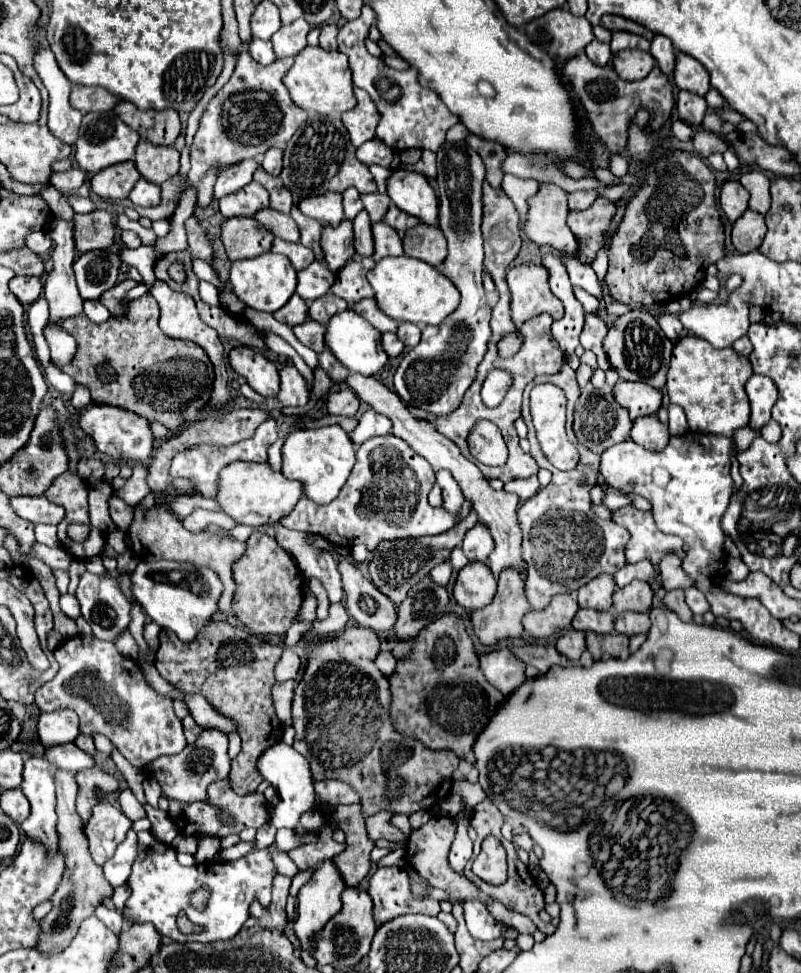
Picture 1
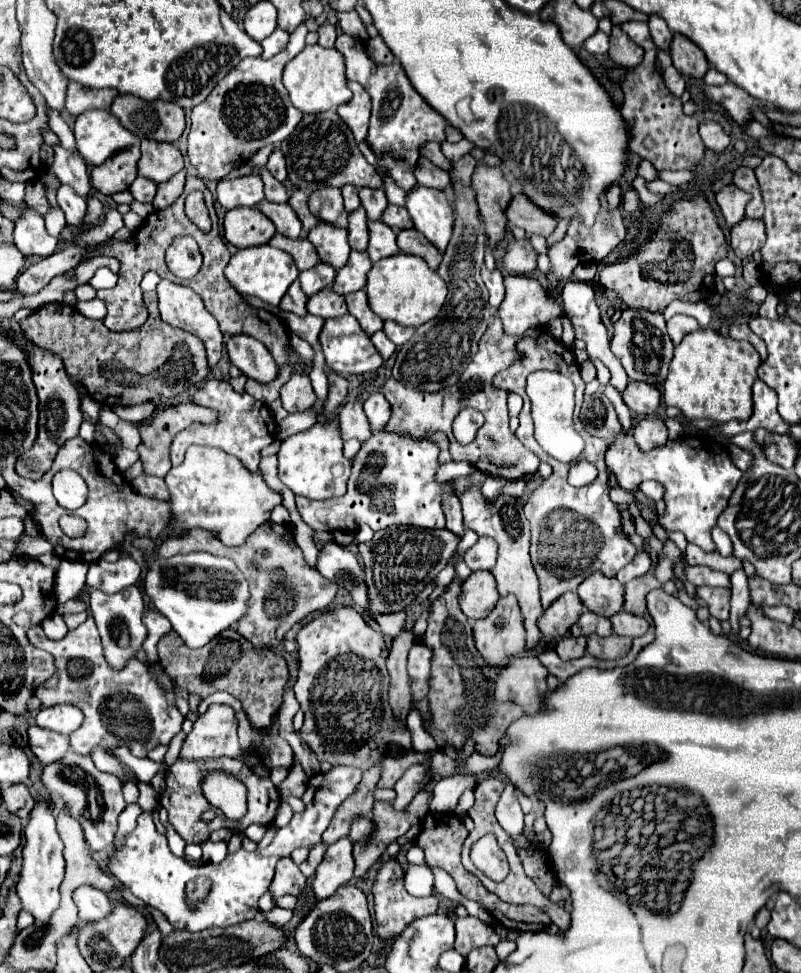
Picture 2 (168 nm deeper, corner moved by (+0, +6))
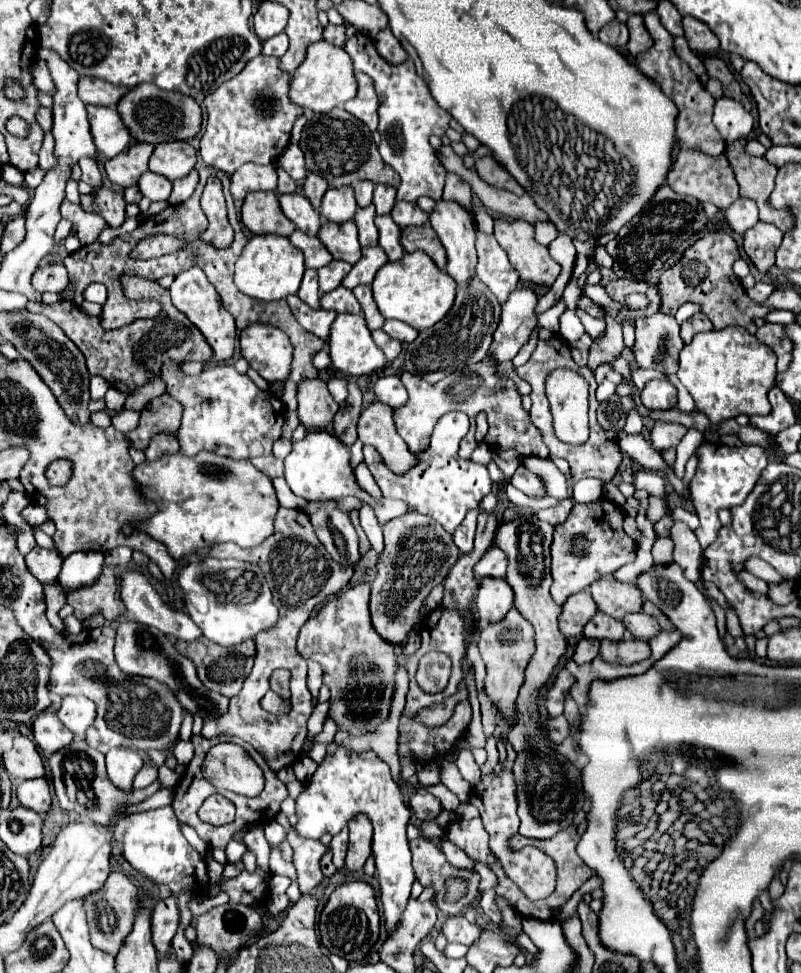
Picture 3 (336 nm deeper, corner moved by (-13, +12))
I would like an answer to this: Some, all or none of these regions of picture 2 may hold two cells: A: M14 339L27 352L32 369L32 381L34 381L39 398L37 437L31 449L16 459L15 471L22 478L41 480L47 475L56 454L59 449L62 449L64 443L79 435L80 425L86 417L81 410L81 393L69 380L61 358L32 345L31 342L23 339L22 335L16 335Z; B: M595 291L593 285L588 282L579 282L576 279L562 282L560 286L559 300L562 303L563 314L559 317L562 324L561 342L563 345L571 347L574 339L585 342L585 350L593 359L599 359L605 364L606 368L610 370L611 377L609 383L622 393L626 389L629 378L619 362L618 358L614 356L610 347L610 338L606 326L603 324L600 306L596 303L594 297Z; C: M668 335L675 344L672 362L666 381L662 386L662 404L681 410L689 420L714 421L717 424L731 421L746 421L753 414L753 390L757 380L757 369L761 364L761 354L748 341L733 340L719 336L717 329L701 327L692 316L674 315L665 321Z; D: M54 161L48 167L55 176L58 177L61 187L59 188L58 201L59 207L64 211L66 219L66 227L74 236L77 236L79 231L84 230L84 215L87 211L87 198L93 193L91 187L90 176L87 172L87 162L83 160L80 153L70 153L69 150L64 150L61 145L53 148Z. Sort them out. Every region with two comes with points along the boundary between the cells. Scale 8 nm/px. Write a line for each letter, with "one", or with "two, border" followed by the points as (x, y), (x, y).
A: one
B: two, border (563, 312), (571, 321), (575, 337)
C: two, border (701, 327), (690, 331), (675, 345)
D: two, border (61, 185), (68, 184), (78, 195), (86, 199)

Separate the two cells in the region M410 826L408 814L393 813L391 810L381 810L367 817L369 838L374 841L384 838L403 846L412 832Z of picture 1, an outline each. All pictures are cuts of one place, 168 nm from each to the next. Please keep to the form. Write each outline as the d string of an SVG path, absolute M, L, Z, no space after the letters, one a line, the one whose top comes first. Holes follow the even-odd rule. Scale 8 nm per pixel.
M381 810L380 812L377 812L377 814L367 817L369 838L374 839L374 841L377 841L379 838L384 838L397 843L399 846L403 846L403 843L407 841L407 838L401 830L390 822L392 816L394 816L393 811Z
M394 813L394 816L392 816L391 821L396 828L401 830L402 833L404 833L405 837L408 838L410 833L412 832L410 828L410 822L409 822L409 815L403 814L403 813Z

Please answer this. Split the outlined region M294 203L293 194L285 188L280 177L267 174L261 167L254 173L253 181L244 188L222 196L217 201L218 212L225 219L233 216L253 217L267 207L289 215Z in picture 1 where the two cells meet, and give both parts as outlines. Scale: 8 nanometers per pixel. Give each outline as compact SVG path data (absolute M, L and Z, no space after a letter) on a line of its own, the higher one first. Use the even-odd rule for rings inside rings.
M260 167L257 173L254 173L253 182L258 182L261 186L266 188L269 194L269 208L284 214L290 214L291 208L295 203L295 198L290 190L286 189L280 180L279 176L272 176L267 174L263 168Z
M251 181L237 192L227 194L218 199L218 212L225 219L238 217L253 217L259 210L269 207L269 194L264 186Z

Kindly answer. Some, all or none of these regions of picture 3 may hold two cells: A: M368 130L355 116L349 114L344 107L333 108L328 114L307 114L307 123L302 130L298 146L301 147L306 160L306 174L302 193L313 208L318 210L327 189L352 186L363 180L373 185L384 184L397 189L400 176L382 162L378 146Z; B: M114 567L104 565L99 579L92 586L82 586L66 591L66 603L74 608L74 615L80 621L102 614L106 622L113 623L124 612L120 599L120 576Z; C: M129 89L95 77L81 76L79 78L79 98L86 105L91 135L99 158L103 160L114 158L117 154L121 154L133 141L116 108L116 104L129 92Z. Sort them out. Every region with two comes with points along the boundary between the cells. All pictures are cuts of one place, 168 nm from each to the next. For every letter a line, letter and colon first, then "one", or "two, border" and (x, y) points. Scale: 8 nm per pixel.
A: two, border (308, 172), (317, 173), (329, 186)
B: one
C: two, border (86, 105), (101, 104), (115, 105)

